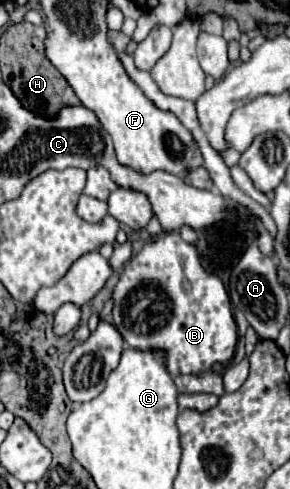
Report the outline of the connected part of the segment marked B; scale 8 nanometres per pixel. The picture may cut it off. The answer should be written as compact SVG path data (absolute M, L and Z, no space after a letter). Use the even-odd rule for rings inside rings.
M179 232L161 234L143 246L125 266L113 300L113 324L123 340L137 350L161 350L171 376L201 374L215 362L229 362L233 358L237 324L227 290L219 278L203 270L195 246L187 244ZM147 290L151 290L149 296L159 290L165 300L139 300L139 292L145 296Z

